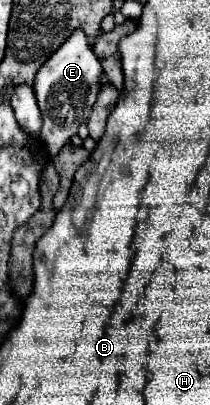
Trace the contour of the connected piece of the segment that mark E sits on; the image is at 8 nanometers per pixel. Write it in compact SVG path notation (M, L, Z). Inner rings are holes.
M73 31L63 47L59 47L59 51L55 51L55 55L51 55L51 59L47 59L47 63L43 63L41 71L35 75L33 91L43 113L43 129L39 139L43 141L51 157L55 157L59 149L71 139L71 135L77 133L79 125L87 123L101 87L101 77L101 63L91 51L83 31Z

